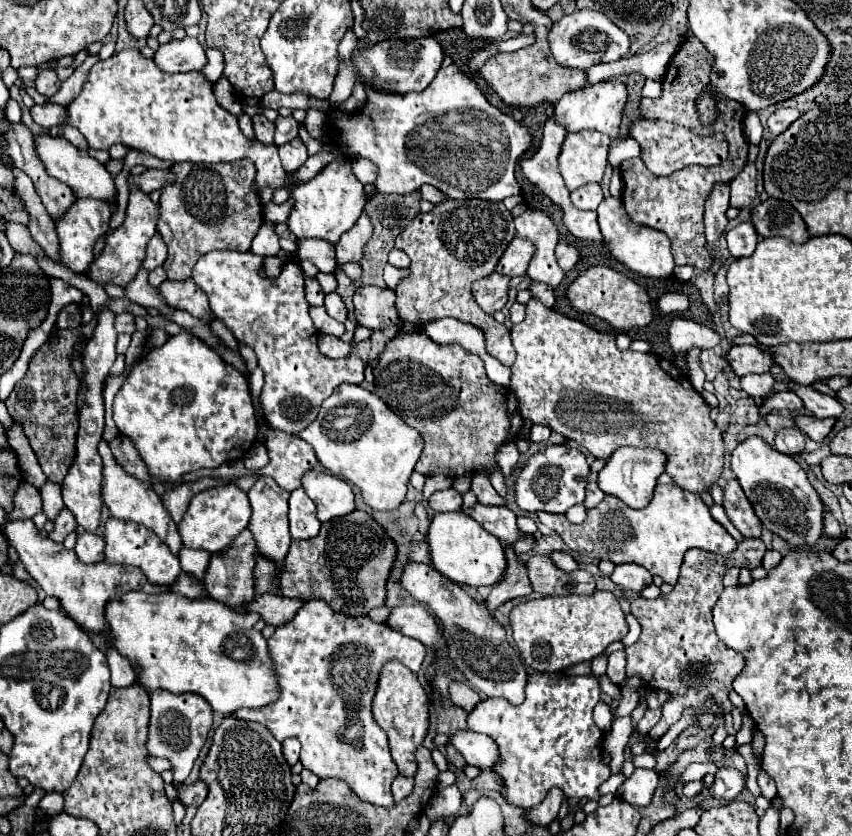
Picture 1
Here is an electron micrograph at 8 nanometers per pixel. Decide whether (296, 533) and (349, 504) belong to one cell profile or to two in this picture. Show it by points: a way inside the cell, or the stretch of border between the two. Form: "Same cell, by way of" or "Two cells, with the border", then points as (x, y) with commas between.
Two cells, with the border (302, 487), (305, 490), (305, 493), (315, 502), (316, 514), (319, 518), (319, 521), (322, 524)

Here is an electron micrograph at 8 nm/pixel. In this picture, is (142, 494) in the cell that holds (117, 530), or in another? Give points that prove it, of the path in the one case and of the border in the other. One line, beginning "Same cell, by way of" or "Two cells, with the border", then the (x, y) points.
Two cells, with the border (110, 516), (121, 521), (132, 521), (147, 527), (169, 547), (173, 555), (178, 556)

